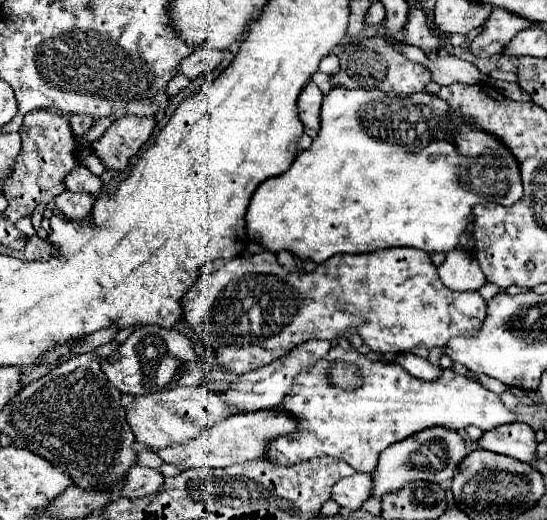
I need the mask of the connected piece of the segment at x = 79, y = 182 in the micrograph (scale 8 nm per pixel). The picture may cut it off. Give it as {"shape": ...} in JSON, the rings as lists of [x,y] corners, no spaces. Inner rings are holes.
{"shape":[[[79,165],[75,167],[75,171],[71,171],[65,179],[65,187],[67,191],[83,191],[83,193],[97,193],[101,189],[101,179],[97,175],[93,175],[87,167]]]}

